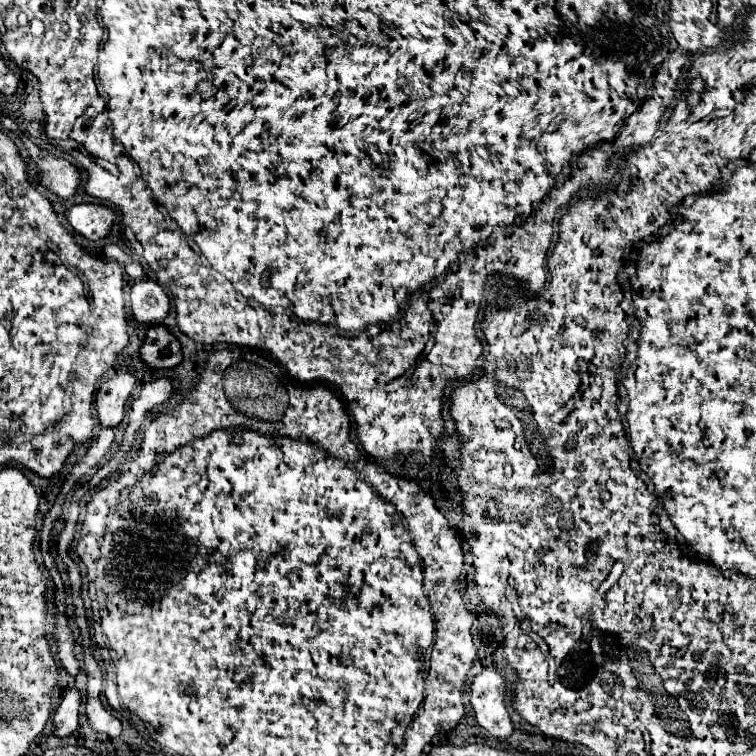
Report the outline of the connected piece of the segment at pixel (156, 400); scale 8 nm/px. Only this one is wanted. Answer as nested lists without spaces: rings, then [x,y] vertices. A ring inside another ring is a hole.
[[[156,378],[152,382],[142,384],[142,390],[136,398],[132,398],[130,402],[130,412],[128,412],[128,424],[124,428],[124,438],[122,438],[122,448],[124,450],[132,450],[132,442],[136,432],[140,430],[142,422],[146,420],[146,412],[154,406],[164,404],[166,400],[170,400],[174,396],[176,388],[172,386],[170,378]]]

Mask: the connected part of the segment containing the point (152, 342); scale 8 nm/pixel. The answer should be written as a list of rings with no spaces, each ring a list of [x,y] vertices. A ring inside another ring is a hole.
[[[150,326],[140,346],[140,360],[152,370],[174,368],[182,360],[180,342],[164,326]]]

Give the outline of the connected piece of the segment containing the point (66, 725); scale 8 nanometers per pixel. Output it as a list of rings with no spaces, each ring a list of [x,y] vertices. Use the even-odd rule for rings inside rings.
[[[68,690],[54,712],[54,736],[64,738],[70,736],[78,728],[78,712],[80,712],[80,692]]]

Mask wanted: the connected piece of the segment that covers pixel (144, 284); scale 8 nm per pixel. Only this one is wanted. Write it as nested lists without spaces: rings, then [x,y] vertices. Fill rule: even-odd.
[[[138,280],[130,288],[132,318],[140,324],[154,324],[166,318],[170,298],[164,288],[154,280]]]

